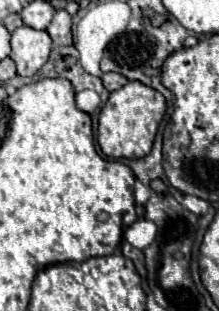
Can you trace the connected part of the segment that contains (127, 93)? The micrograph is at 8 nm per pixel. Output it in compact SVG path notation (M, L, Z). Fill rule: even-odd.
M128 81L124 87L116 89L110 93L106 105L100 111L100 121L98 121L98 145L100 149L114 159L126 157L126 159L136 159L136 157L146 157L152 149L158 123L162 121L166 113L166 99L162 93L156 89L138 83L138 81Z

